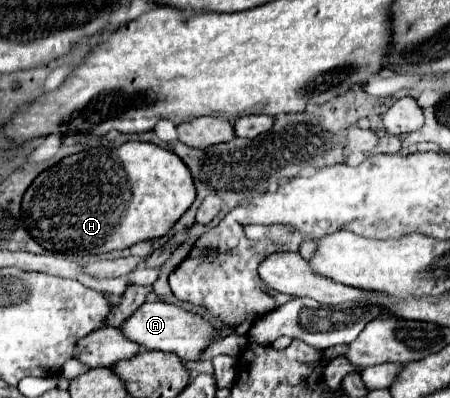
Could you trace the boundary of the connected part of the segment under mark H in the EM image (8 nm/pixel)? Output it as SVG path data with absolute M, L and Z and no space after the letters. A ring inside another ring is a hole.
M130 141L130 143L122 143L120 147L96 147L96 149L88 149L88 151L80 151L76 155L68 155L64 157L64 161L52 165L50 169L46 169L44 173L40 173L32 185L28 187L28 191L24 193L22 197L22 221L24 221L24 227L26 231L32 235L34 241L38 241L46 251L54 251L54 253L66 253L66 255L80 255L80 257L86 257L86 255L102 255L102 253L108 253L108 251L116 251L116 249L128 249L132 247L134 243L140 243L140 241L148 241L148 239L158 239L162 235L166 235L172 225L182 217L182 213L192 205L196 197L196 189L194 189L194 183L192 183L192 175L190 171L182 165L180 157L174 155L172 151L168 149L162 149L154 143L140 143L140 141Z

